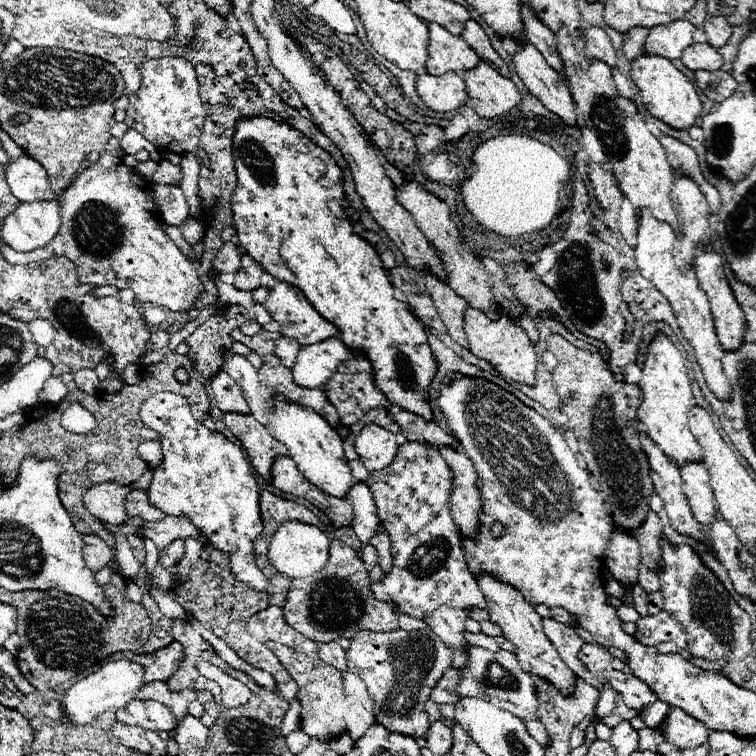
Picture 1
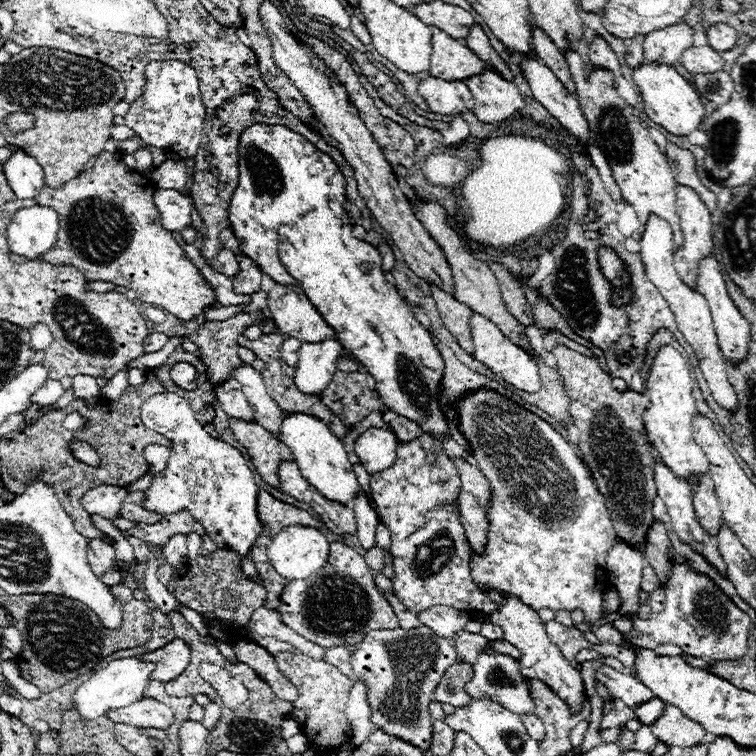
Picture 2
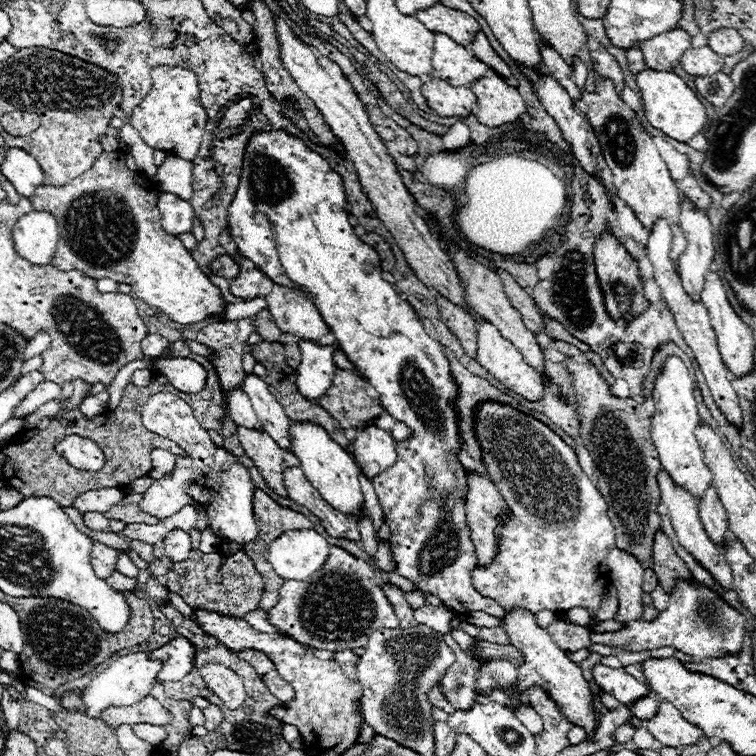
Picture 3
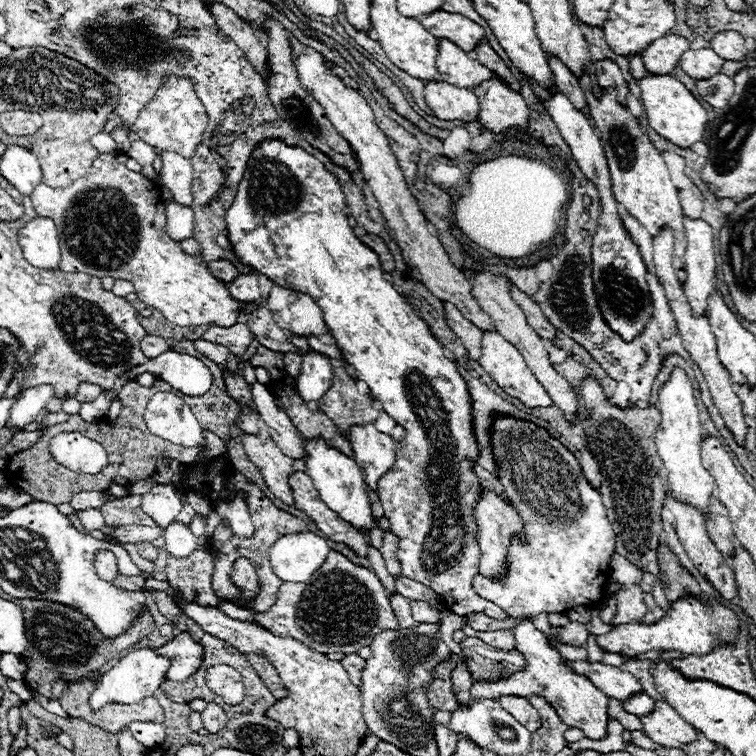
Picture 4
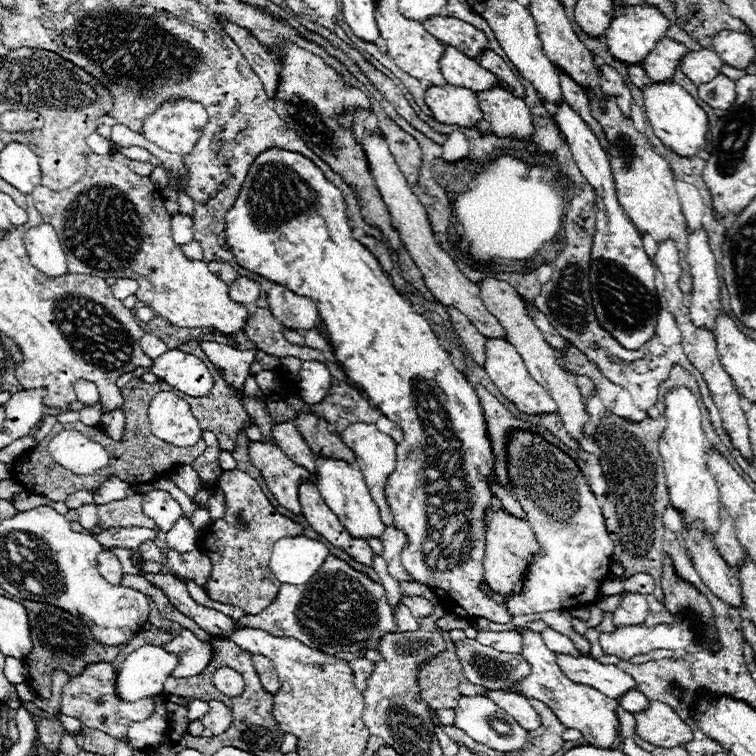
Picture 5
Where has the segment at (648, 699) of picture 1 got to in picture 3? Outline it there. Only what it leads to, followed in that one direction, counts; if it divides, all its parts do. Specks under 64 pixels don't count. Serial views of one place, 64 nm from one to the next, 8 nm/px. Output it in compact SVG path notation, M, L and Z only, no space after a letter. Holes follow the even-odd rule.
M596 664L592 674L594 674L594 680L600 686L600 690L612 694L616 700L620 700L626 706L634 704L636 700L640 700L644 696L650 696L650 690L642 682L638 682L634 676L630 676L628 672L614 670L604 664Z

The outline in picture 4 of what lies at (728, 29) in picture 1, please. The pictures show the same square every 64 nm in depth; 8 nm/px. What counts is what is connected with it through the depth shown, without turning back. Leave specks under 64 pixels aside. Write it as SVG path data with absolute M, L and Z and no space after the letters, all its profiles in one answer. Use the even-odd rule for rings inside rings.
M734 30L718 32L710 40L710 48L714 48L714 52L718 52L718 56L722 56L724 60L742 60L748 54L744 46L744 36Z

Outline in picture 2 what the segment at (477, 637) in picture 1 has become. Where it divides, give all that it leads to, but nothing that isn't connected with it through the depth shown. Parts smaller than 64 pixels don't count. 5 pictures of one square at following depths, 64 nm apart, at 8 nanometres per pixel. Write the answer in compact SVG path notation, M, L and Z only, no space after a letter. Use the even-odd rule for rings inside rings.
M462 630L452 640L452 644L456 648L456 654L458 654L460 662L474 662L476 654L482 652L490 642L484 636L480 636L480 634L470 634L470 632Z

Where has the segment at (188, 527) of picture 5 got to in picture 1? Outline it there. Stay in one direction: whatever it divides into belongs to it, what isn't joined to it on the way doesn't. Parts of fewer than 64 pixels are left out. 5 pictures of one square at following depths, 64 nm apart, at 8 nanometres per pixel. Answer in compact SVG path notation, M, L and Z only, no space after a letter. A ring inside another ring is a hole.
M174 540L170 546L166 546L160 552L160 564L166 566L166 568L172 568L182 558L182 554L184 554L184 542L182 540Z

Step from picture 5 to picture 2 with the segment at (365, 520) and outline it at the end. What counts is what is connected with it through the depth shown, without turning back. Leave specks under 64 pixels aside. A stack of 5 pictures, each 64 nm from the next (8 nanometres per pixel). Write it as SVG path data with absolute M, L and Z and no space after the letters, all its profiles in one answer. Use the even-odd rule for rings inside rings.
M284 412L282 414L282 426L280 426L280 440L292 450L294 454L294 460L302 472L302 476L306 476L306 480L310 484L314 484L314 488L318 488L318 492L326 494L328 500L334 500L334 502L350 502L354 498L354 494L360 490L358 486L358 480L354 476L354 470L352 470L352 464L346 456L346 450L344 450L344 444L340 438L336 438L330 428L314 418L314 416L308 416L308 414L288 414Z

